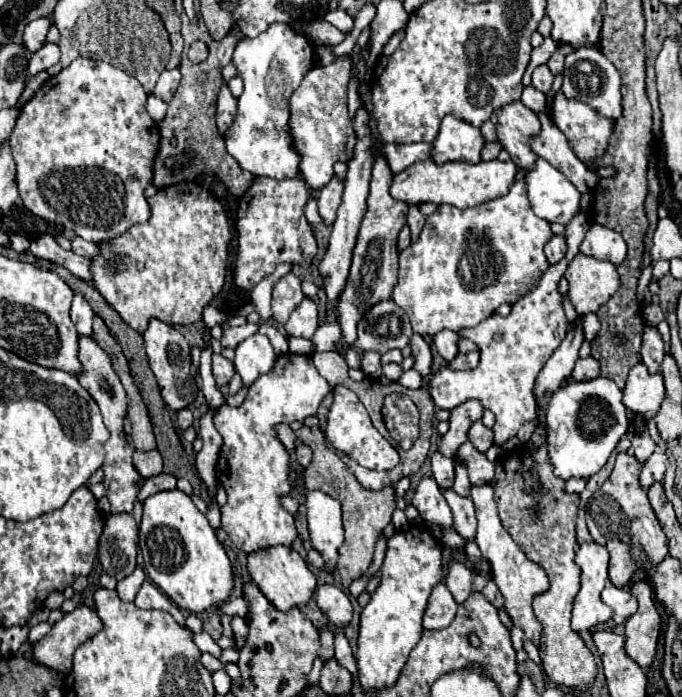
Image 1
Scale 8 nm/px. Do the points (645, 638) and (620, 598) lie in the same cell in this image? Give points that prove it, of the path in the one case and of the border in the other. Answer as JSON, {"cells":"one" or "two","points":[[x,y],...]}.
{"cells":"two","points":[[627,620],[629,617],[631,617],[631,615],[634,615],[638,609],[637,598],[631,593],[629,587]]}

